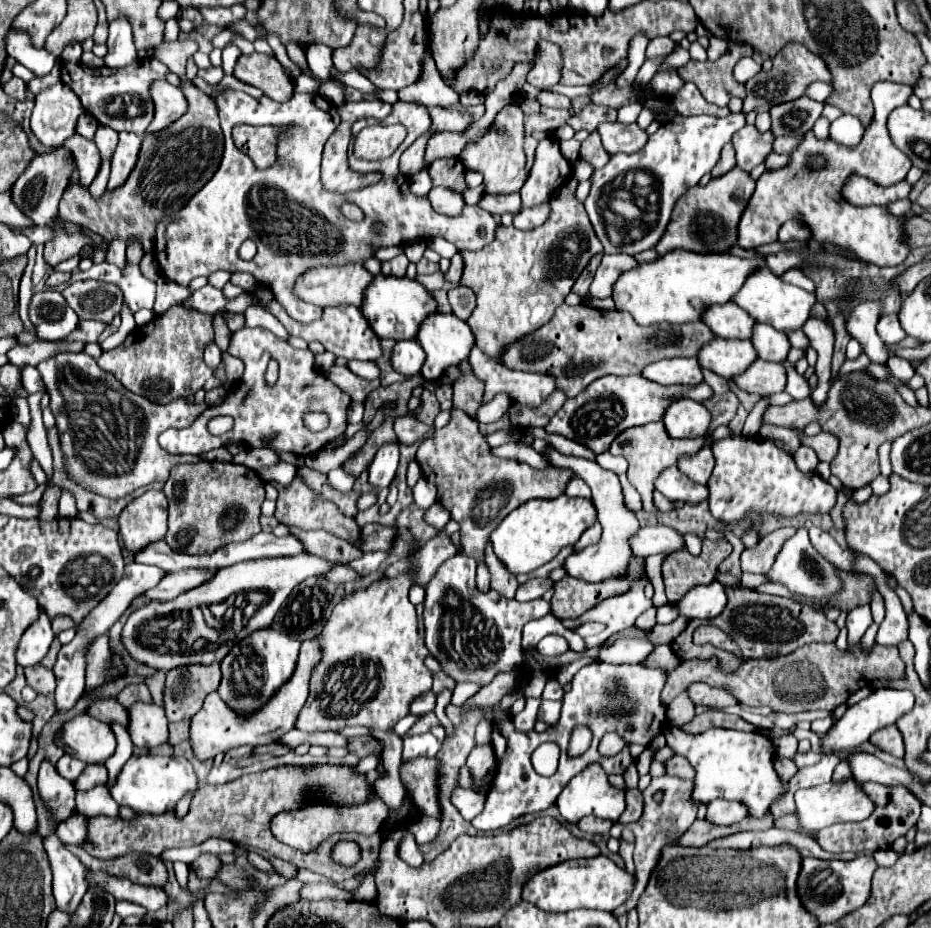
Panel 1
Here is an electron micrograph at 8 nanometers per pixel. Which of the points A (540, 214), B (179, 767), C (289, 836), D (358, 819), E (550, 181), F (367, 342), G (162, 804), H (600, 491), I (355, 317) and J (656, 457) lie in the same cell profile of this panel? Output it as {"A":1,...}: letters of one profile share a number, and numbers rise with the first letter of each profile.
{"A":1,"B":2,"C":3,"D":3,"E":4,"F":5,"G":2,"H":6,"I":5,"J":7}

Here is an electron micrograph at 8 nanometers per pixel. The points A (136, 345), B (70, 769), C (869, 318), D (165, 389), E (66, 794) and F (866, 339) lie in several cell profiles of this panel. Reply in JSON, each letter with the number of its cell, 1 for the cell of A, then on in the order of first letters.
{"A":1,"B":2,"C":3,"D":1,"E":4,"F":3}

